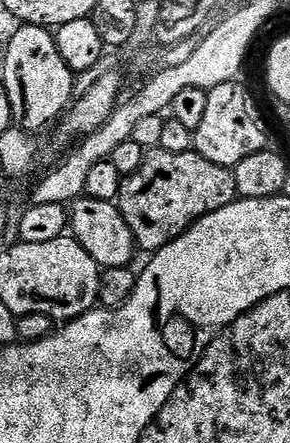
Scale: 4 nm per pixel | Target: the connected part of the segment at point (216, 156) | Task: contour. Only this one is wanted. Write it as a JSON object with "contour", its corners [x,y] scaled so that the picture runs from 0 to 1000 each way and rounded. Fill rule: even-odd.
{"contour":[[[828,183],[769,187],[717,208],[710,255],[669,300],[669,339],[710,354],[710,363],[738,363],[738,372],[814,377],[821,363],[928,330],[924,305],[910,298],[910,287],[855,226],[855,205],[834,190]]]}

